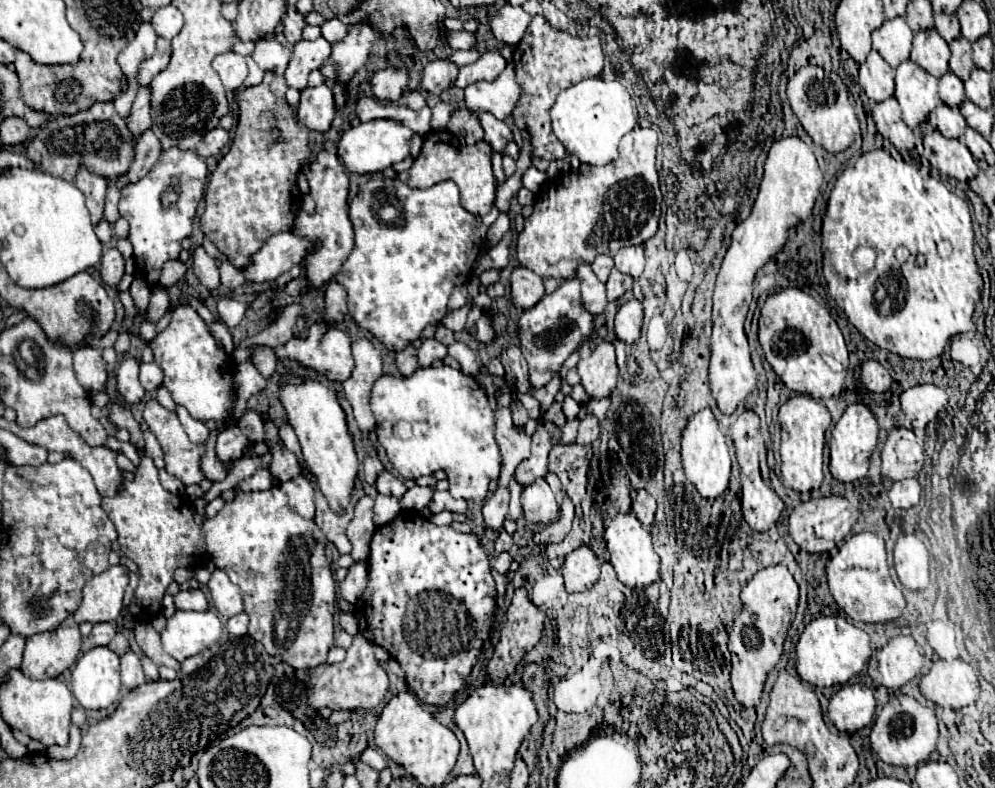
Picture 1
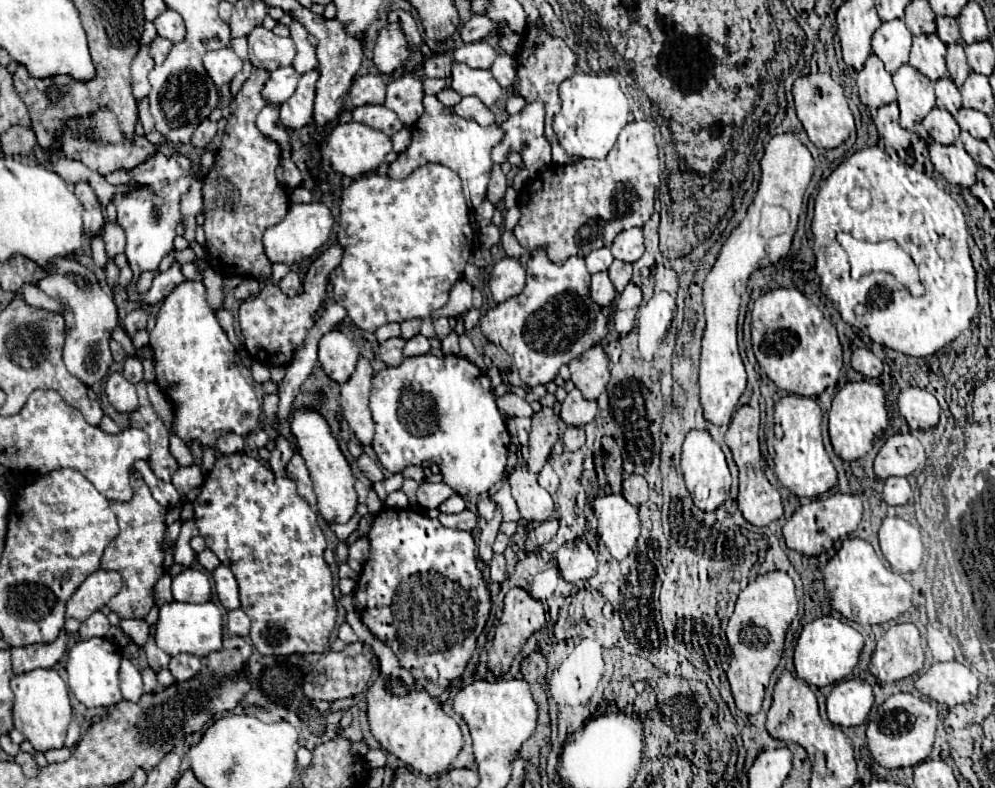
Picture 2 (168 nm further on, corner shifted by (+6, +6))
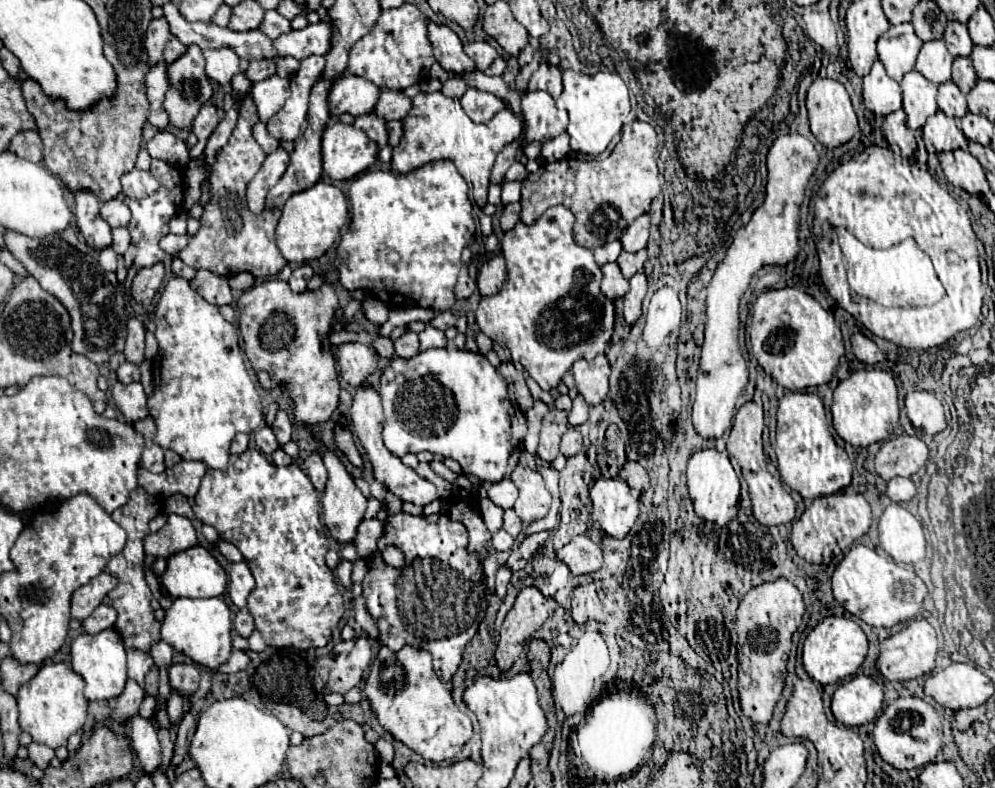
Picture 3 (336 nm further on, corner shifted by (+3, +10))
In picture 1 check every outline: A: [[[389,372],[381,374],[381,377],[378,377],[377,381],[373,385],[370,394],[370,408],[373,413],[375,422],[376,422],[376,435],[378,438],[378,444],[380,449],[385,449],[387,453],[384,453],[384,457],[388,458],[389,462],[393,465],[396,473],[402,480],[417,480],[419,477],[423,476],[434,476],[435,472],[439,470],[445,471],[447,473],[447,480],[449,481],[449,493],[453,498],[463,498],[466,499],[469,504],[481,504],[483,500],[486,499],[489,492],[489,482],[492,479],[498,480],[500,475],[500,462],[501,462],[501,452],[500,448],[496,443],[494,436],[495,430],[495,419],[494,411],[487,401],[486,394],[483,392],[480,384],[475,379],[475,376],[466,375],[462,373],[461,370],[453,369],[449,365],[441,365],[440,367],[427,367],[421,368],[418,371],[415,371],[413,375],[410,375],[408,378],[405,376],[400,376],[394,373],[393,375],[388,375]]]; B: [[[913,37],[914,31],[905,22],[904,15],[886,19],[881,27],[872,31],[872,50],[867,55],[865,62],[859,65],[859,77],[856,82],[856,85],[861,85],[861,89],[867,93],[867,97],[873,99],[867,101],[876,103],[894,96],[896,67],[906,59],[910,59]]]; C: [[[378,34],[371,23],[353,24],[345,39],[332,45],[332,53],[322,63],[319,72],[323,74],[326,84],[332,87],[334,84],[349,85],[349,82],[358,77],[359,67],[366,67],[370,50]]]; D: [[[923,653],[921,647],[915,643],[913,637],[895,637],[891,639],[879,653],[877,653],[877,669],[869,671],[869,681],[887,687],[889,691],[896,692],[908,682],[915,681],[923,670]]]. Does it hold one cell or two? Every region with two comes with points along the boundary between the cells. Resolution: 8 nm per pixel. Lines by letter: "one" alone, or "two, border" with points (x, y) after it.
A: one
B: two, border (872, 49), (874, 48), (895, 68)
C: one
D: one

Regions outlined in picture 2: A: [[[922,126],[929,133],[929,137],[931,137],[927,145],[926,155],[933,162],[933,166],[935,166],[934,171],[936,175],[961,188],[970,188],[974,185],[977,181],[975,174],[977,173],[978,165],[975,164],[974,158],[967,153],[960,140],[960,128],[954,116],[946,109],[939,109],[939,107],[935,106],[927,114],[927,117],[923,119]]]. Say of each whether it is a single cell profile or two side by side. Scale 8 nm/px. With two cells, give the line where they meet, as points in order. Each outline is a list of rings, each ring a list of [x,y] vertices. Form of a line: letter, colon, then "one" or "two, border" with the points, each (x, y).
A: two, border (931, 140), (940, 144), (951, 144), (959, 140)

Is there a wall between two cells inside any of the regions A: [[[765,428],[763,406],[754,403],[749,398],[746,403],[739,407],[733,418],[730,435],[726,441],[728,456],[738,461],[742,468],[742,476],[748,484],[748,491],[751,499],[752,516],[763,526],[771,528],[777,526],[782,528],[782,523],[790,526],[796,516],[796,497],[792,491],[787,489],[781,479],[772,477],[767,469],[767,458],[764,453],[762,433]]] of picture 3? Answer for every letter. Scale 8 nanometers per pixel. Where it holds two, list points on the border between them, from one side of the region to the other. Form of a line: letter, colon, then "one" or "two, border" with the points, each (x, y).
A: one

